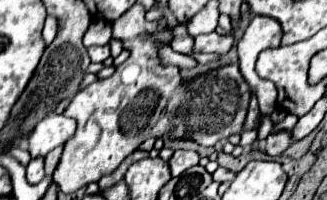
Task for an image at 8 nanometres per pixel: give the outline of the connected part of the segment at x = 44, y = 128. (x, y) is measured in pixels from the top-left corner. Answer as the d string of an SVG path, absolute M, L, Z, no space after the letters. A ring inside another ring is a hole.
M48 115L44 117L32 131L32 135L28 137L28 151L30 157L46 157L48 151L52 151L58 145L64 145L68 141L68 137L72 137L76 129L76 121L64 115Z

